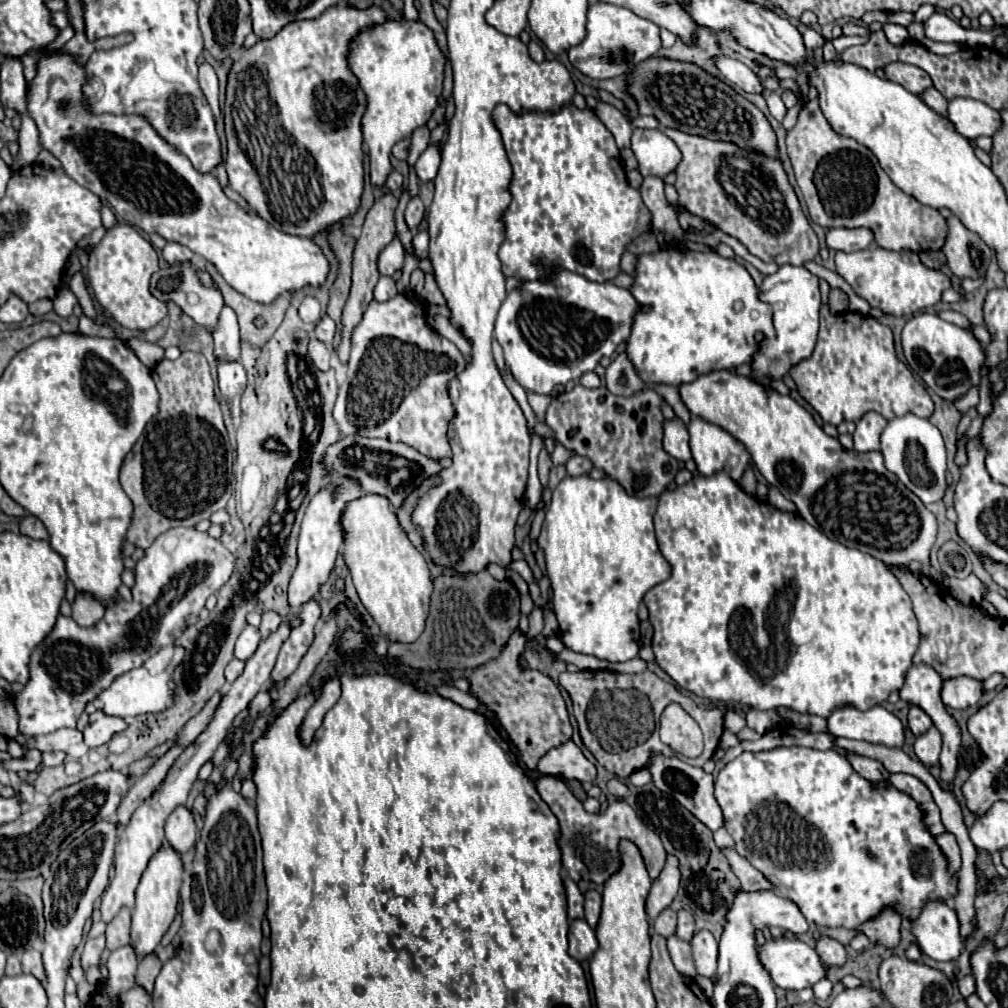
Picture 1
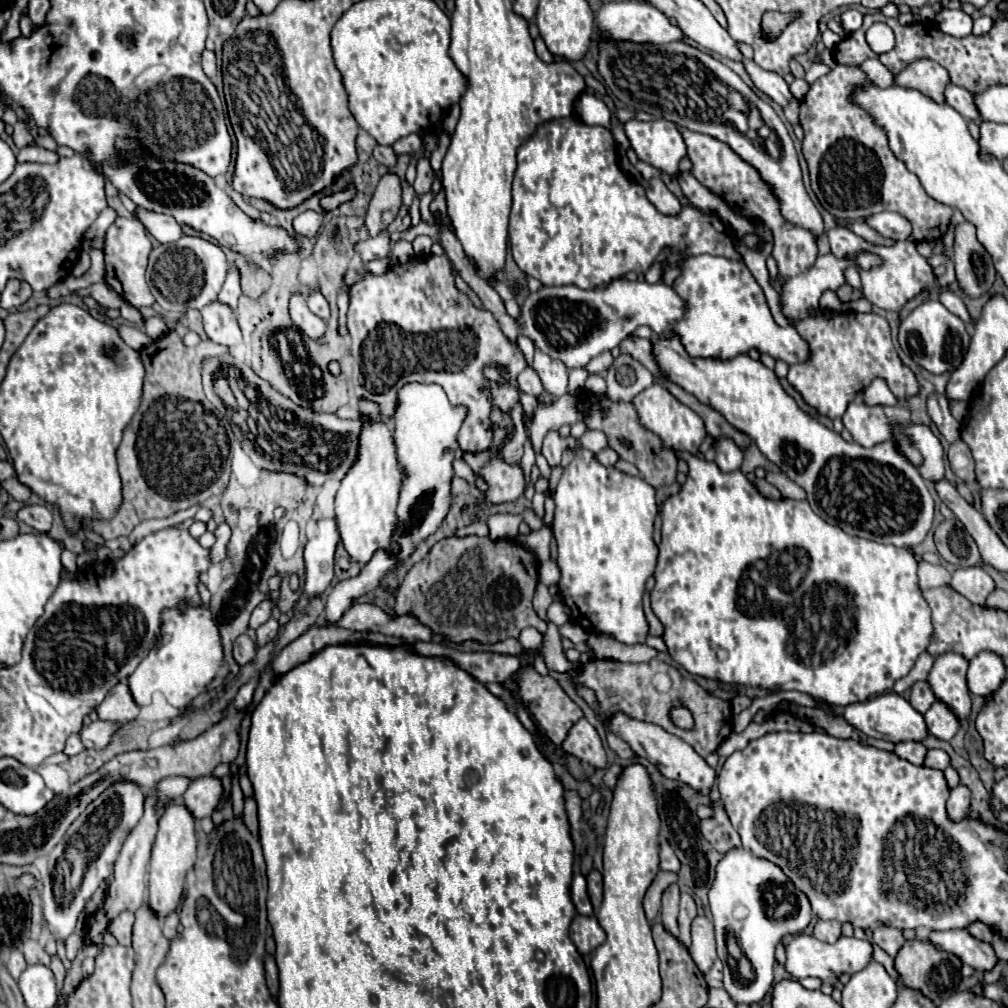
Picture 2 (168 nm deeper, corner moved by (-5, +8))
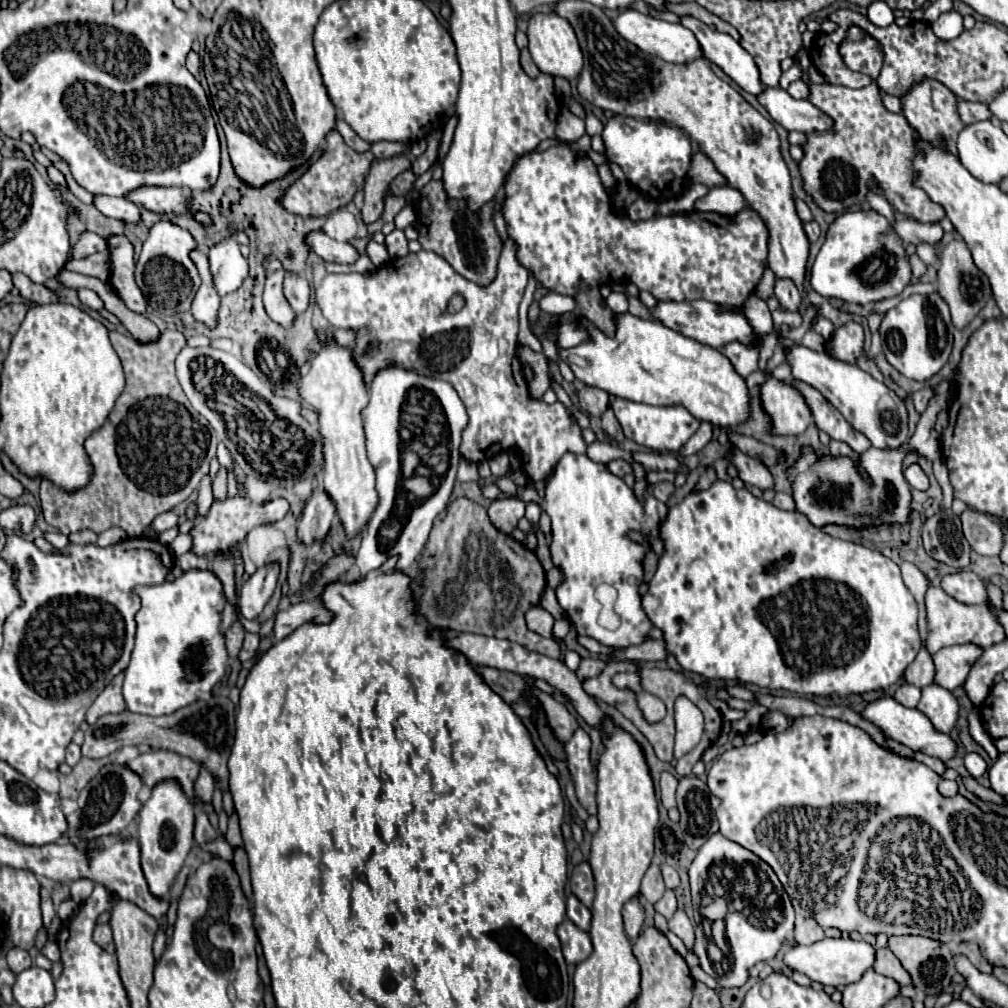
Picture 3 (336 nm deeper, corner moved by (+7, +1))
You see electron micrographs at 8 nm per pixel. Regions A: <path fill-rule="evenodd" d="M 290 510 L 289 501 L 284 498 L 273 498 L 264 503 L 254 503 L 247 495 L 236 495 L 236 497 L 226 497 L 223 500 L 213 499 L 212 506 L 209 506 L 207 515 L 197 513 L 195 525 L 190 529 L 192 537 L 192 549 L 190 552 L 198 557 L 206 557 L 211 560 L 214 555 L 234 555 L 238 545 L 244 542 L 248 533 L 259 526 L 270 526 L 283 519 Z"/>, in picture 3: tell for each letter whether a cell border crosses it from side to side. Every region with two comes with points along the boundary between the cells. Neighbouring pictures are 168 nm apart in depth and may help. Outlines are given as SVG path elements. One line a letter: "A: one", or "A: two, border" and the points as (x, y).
A: one

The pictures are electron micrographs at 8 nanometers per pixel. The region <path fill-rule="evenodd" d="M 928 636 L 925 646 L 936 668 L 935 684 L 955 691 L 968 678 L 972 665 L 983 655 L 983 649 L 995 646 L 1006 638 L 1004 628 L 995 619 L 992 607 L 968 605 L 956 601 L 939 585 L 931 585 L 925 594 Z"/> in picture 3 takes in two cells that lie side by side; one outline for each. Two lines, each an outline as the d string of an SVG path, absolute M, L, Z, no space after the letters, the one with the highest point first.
M931 585L925 594L925 610L928 636L925 646L931 655L935 655L943 647L955 646L962 643L976 643L983 649L995 646L1006 638L1004 628L995 619L992 607L986 605L968 605L956 601L939 585Z
M976 643L943 647L932 655L936 668L935 684L954 692L956 687L964 684L972 665L982 655L983 648Z

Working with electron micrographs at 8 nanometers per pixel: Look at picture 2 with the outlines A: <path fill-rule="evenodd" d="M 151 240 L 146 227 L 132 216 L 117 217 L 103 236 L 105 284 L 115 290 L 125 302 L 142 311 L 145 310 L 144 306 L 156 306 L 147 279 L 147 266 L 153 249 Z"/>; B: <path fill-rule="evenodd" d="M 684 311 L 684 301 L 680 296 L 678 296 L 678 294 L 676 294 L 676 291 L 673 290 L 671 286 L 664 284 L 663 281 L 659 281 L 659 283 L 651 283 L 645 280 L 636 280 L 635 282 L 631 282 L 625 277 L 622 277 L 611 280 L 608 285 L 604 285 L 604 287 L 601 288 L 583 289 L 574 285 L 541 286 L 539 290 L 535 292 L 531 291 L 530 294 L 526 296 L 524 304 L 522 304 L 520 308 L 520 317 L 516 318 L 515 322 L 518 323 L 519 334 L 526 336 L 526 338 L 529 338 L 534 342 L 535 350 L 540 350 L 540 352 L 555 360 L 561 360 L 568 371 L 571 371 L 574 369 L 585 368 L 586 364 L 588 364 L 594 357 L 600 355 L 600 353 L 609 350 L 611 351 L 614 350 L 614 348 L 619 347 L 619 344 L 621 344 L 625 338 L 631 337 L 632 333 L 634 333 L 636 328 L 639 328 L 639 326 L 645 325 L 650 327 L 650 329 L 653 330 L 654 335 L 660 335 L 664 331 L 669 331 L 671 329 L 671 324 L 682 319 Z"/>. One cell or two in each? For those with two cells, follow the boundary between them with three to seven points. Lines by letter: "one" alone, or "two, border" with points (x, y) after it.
A: one
B: one

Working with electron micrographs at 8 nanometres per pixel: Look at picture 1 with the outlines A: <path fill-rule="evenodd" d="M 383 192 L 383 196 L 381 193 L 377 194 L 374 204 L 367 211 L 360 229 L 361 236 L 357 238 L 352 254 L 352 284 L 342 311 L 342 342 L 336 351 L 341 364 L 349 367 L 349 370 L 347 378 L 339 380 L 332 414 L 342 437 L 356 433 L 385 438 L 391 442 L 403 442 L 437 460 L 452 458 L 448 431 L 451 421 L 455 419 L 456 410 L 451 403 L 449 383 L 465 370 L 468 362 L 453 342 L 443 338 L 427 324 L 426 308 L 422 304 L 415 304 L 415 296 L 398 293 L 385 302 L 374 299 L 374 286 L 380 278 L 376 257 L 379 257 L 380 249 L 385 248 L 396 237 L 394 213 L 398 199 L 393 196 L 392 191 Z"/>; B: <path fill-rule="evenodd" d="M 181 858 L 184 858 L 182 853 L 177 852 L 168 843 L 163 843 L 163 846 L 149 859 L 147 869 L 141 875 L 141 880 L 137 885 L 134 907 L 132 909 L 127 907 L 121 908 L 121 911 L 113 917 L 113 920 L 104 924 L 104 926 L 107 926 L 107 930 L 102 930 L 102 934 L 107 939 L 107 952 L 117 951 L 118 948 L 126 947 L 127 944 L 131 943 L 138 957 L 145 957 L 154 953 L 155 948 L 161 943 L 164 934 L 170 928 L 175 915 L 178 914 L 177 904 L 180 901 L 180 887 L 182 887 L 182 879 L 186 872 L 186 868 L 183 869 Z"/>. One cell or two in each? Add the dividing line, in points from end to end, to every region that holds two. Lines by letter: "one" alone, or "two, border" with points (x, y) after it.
A: two, border (374, 299), (366, 306), (359, 321), (352, 328), (346, 364)
B: two, border (132, 909), (129, 929), (131, 942)

